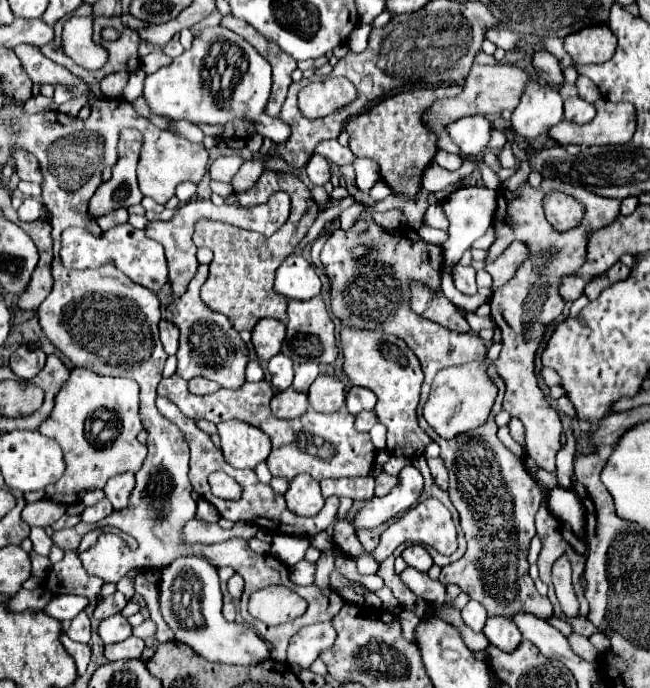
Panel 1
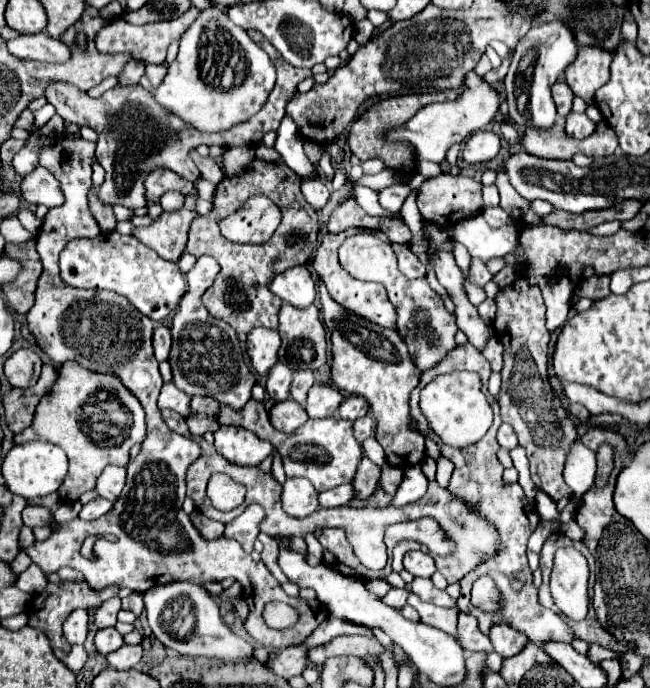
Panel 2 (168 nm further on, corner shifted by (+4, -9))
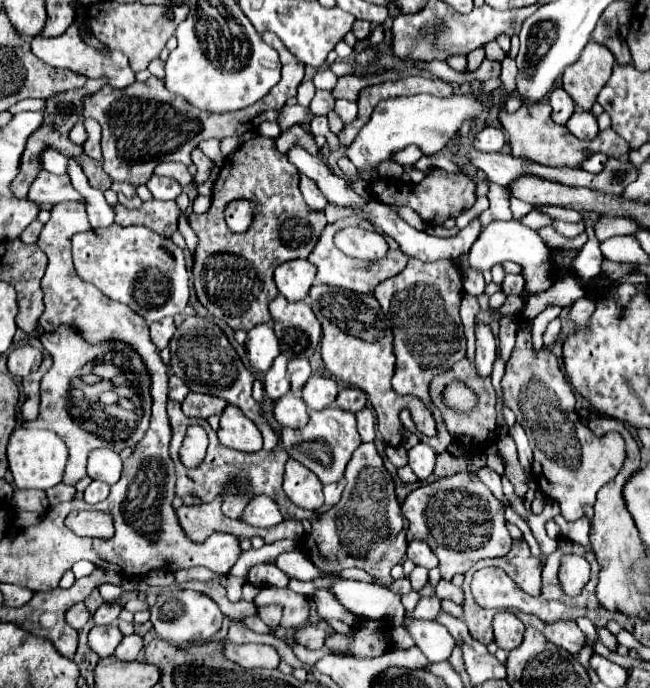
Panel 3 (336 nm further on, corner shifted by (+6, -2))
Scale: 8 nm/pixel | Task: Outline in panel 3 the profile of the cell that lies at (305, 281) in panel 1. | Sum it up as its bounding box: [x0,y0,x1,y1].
[274,259,316,301]

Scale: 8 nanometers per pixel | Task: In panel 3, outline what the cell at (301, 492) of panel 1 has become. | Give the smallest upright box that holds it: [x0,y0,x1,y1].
[284,459,324,511]

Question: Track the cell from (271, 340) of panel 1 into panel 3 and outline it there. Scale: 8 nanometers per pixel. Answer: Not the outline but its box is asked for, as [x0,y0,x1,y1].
[246,325,280,373]

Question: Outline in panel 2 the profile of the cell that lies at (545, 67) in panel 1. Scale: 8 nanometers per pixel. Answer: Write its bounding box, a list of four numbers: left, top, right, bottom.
[552,82,572,118]

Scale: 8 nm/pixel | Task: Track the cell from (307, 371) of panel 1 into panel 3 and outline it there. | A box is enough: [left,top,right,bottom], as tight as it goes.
[288,359,310,395]

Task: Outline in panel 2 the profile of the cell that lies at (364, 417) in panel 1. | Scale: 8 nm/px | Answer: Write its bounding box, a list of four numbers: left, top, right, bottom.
[354,416,374,444]

